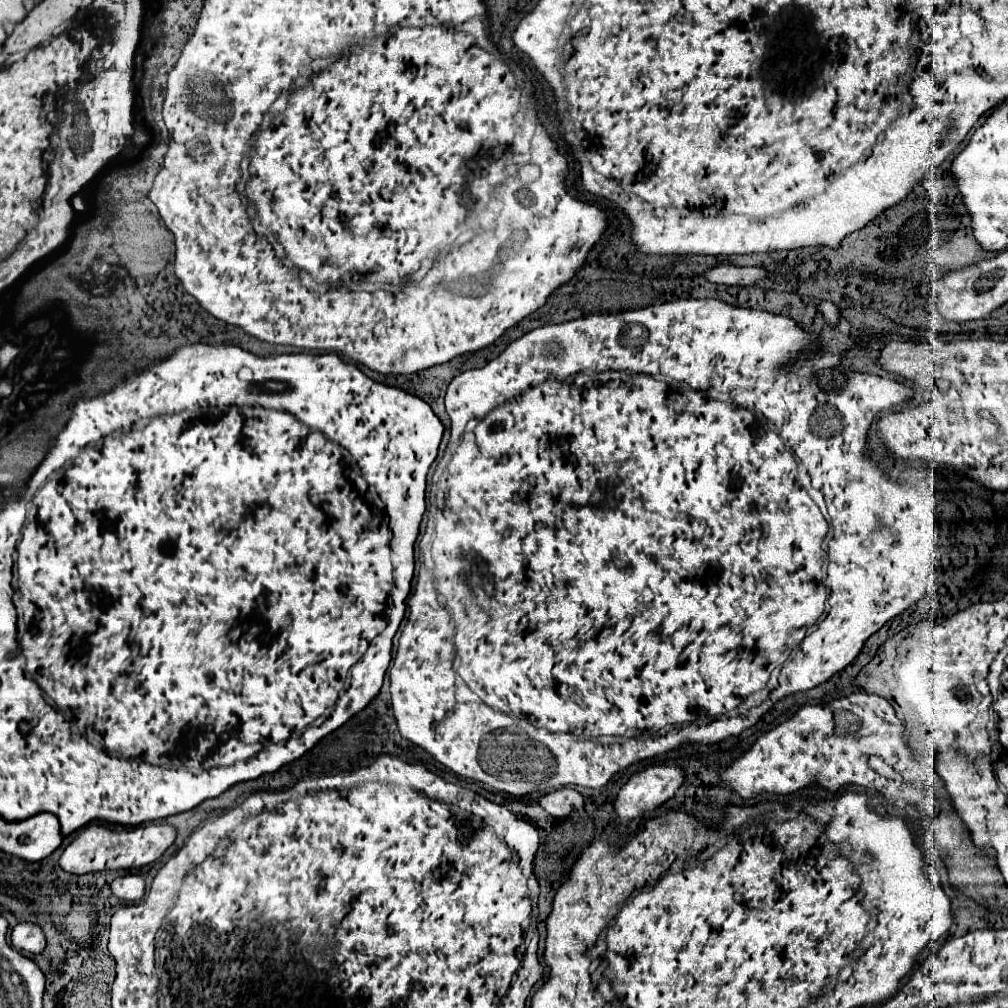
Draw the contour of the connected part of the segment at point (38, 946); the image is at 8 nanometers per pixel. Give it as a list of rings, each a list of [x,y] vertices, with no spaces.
[[[19,922],[11,932],[11,944],[19,950],[27,950],[31,954],[39,954],[45,948],[45,934],[37,924]]]

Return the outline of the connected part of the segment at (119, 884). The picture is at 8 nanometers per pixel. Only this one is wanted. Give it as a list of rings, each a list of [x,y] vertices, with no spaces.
[[[129,874],[129,876],[121,876],[121,878],[115,878],[111,882],[111,892],[113,896],[117,896],[119,900],[125,900],[125,902],[139,902],[145,894],[145,882],[143,882],[143,876],[137,876],[137,874]]]

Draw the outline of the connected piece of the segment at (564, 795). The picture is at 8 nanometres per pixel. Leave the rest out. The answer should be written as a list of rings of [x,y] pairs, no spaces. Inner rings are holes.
[[[561,788],[561,790],[555,790],[555,792],[549,792],[549,794],[541,796],[539,804],[551,816],[565,818],[573,810],[581,810],[585,806],[585,798],[573,788]]]

